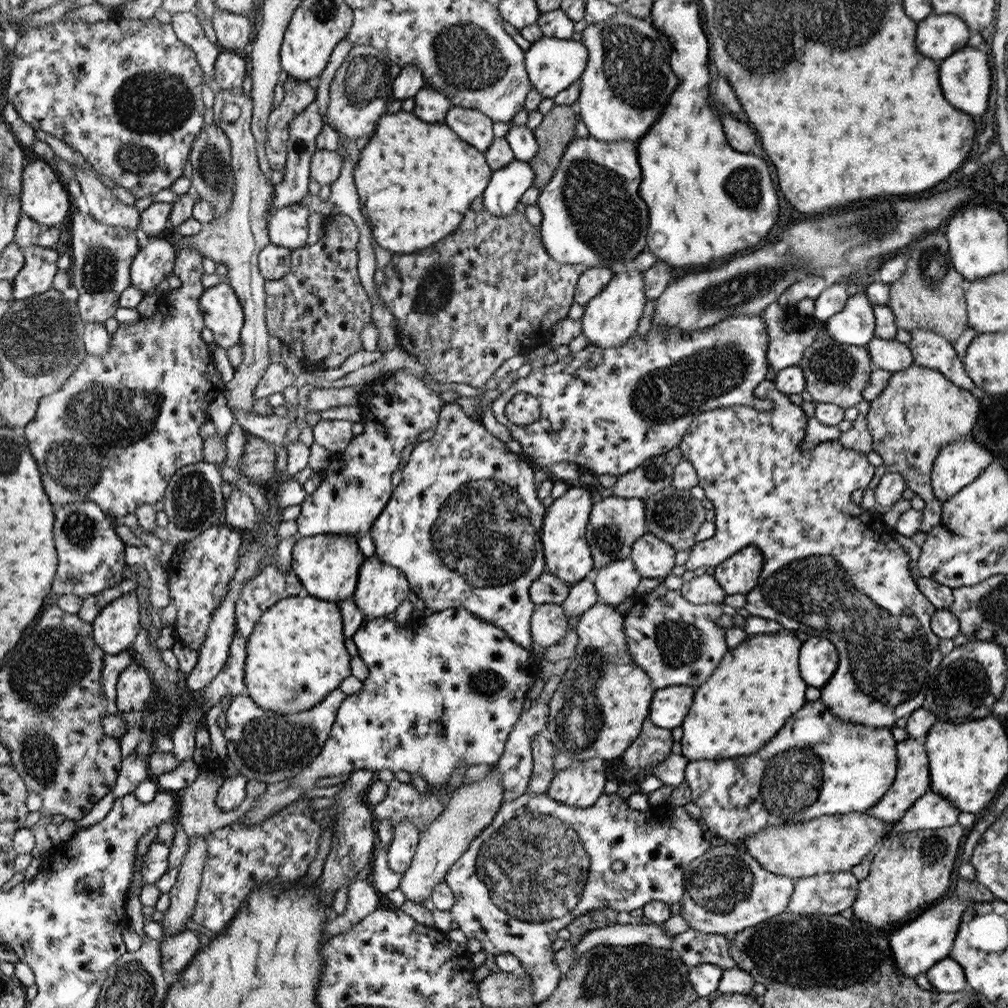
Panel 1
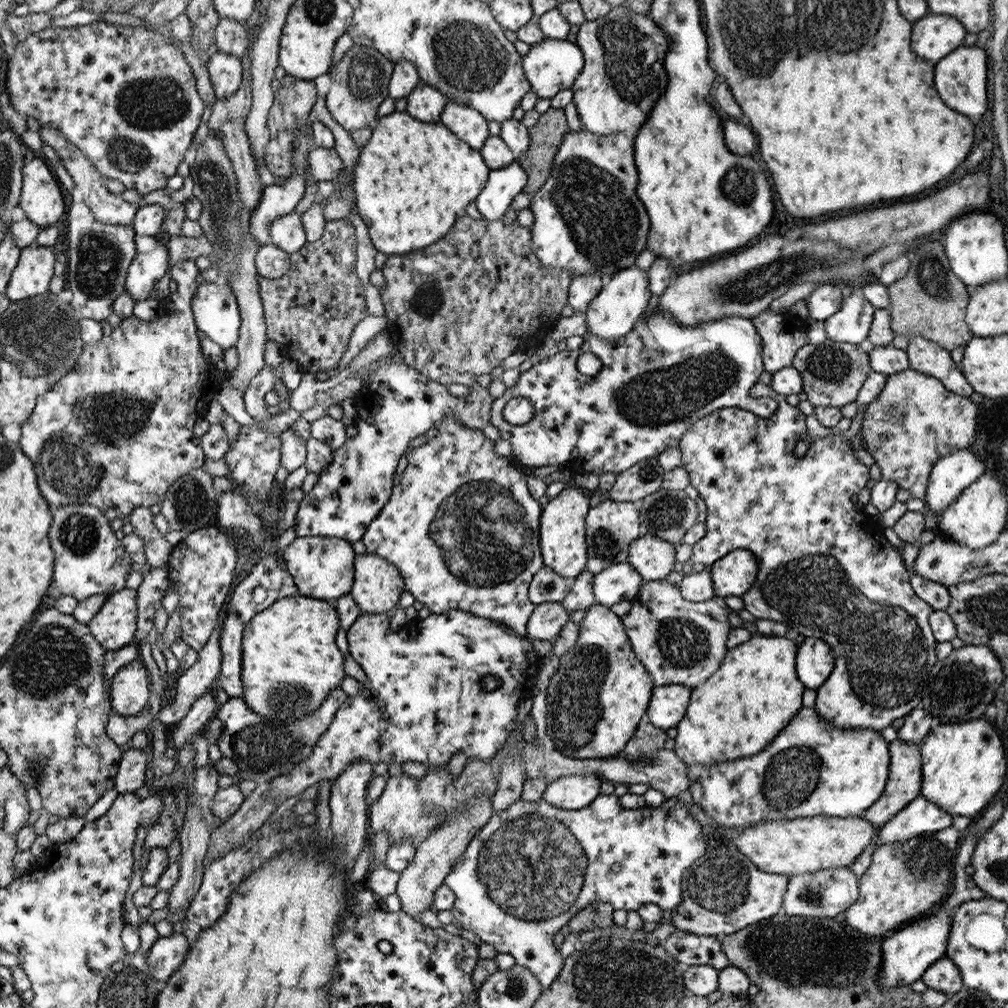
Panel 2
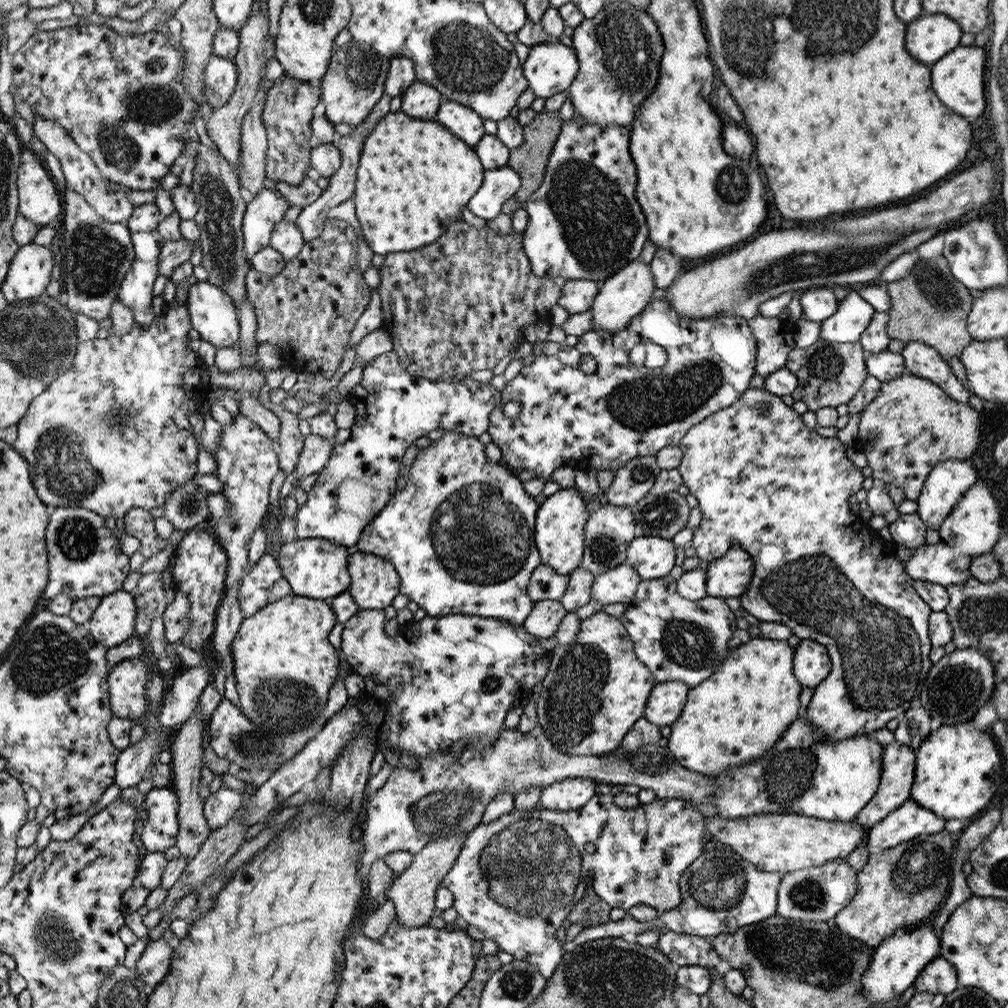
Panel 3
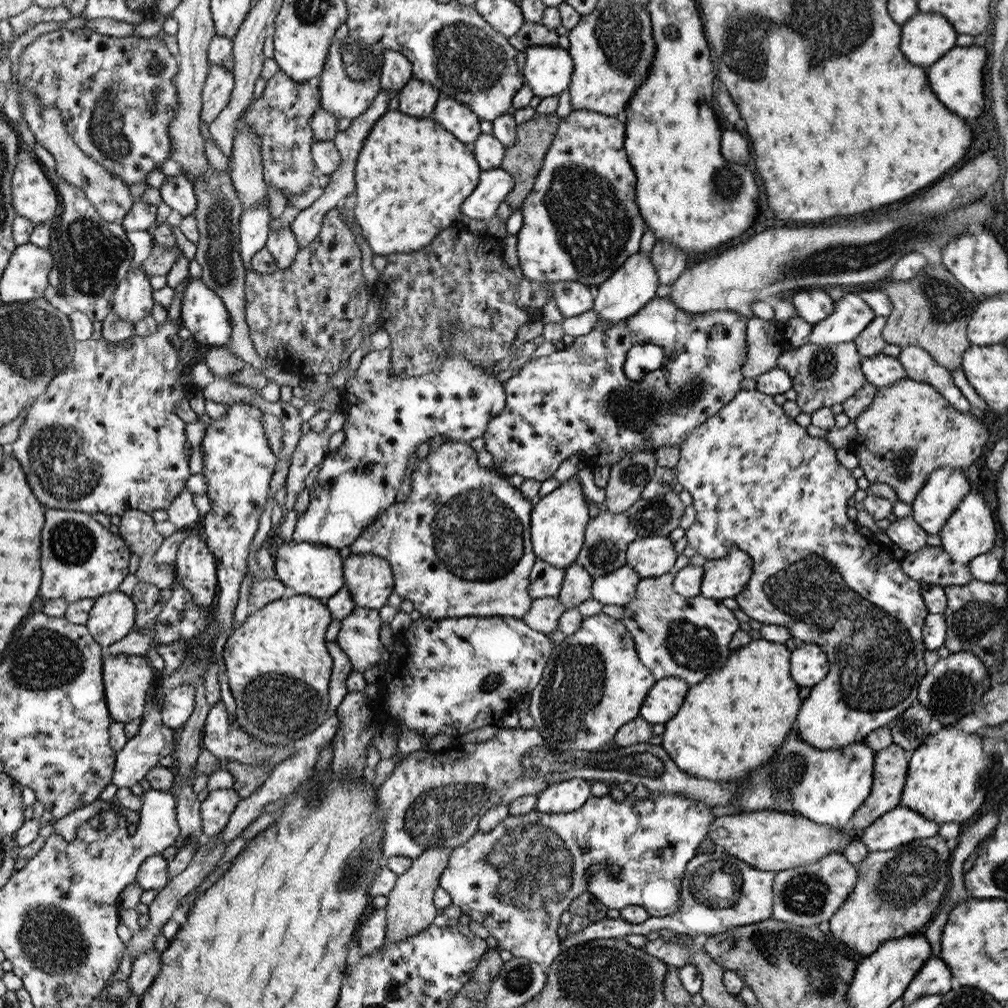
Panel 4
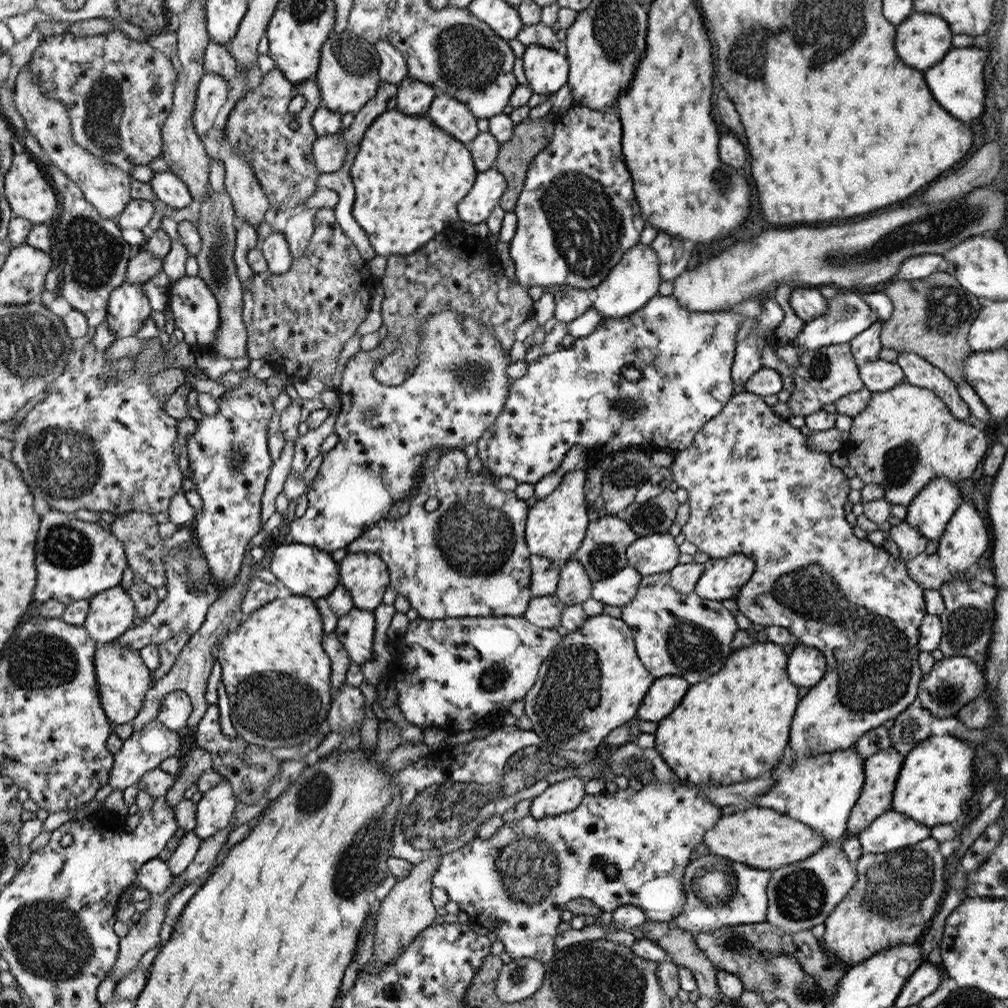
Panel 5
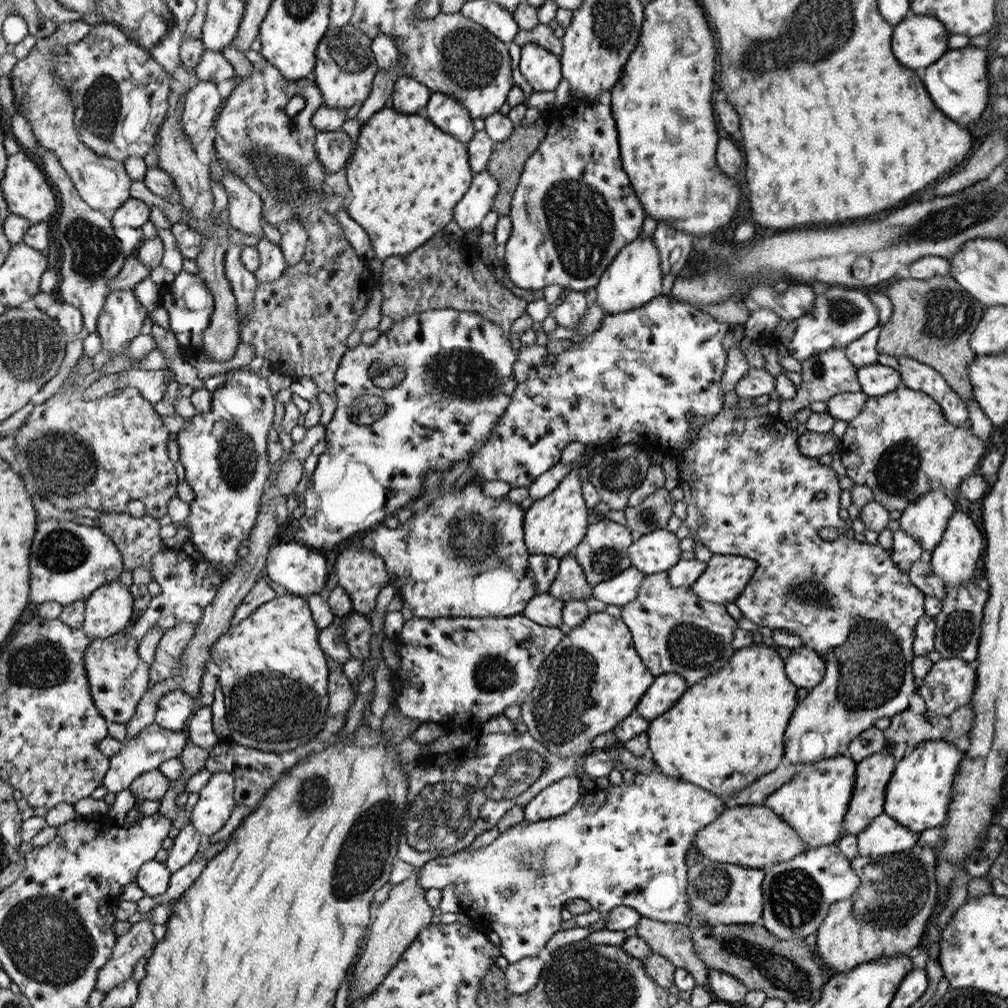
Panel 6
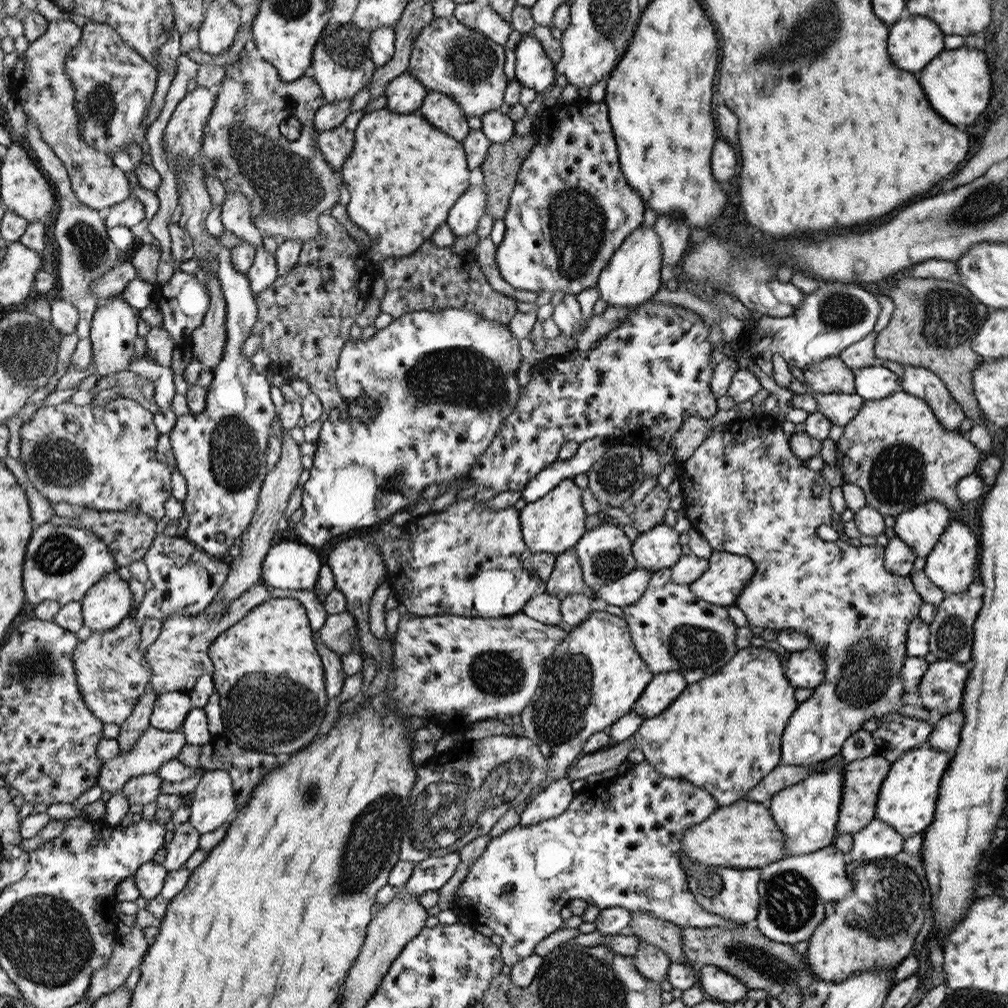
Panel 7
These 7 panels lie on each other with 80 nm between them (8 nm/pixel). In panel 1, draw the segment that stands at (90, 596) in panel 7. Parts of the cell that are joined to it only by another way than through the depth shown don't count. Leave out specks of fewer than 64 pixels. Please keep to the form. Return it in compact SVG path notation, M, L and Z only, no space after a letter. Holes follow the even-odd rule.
M137 588L118 596L93 620L93 638L105 654L115 655L130 650L141 629Z

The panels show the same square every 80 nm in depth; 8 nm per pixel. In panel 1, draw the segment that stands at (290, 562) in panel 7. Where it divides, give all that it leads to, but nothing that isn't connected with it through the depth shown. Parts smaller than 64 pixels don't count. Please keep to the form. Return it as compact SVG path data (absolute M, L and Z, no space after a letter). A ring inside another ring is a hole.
M332 533L297 538L292 549L291 569L308 595L326 601L352 599L366 558L358 549L357 540L358 536L352 534Z

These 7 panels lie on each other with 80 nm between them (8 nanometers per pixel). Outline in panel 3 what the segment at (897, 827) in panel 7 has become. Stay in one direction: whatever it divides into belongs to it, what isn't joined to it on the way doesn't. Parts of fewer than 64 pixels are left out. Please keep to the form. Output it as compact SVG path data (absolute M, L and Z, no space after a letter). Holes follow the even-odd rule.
M970 721L955 725L942 725L938 731L932 731L916 749L915 764L915 782L910 789L910 795L912 795L910 799L914 798L922 809L926 809L946 821L965 821L967 818L972 818L974 814L978 814L980 810L984 810L998 788L996 778L1002 776L1002 768L1004 768L999 745L991 730L979 730Z

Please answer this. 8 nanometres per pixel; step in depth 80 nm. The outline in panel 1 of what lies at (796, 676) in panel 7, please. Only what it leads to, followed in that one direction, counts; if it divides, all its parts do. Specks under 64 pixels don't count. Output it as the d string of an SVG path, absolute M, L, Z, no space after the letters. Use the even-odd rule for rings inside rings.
M807 637L802 644L802 678L810 682L810 686L821 689L840 664L837 647L828 638Z

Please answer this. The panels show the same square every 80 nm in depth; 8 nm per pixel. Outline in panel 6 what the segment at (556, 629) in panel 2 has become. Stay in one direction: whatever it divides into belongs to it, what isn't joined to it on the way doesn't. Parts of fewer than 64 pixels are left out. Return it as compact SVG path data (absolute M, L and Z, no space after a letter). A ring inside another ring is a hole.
M540 593L526 605L524 614L541 625L559 627L562 620L564 601L548 593Z

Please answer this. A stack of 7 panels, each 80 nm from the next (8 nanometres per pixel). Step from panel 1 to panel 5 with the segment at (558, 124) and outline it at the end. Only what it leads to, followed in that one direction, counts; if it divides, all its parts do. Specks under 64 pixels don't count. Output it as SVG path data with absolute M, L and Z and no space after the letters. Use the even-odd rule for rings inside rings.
M546 115L540 119L518 123L514 127L510 140L500 144L500 153L498 153L494 168L504 175L507 182L505 194L499 202L506 212L512 212L516 208L518 197L525 188L525 178L528 176L529 166L532 165L533 158L548 145L552 134L555 134L554 124L552 124L552 120L548 120L548 115Z

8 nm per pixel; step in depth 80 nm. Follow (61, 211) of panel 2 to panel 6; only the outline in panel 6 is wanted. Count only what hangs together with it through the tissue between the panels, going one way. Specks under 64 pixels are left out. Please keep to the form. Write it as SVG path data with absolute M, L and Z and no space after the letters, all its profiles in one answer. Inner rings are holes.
M24 152L7 156L2 189L4 198L8 202L8 210L12 214L27 218L32 225L36 222L44 222L56 210L56 198L54 198L50 184L46 184L46 178L40 172L40 168L36 168L36 164Z

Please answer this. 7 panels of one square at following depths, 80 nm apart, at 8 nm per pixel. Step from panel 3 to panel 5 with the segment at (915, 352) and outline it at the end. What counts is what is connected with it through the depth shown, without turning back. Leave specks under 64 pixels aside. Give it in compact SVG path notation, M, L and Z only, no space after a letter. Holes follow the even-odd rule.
M908 352L900 353L896 364L902 369L906 382L937 394L946 403L954 418L970 420L969 406L959 395L958 386L945 375L944 371L928 363L920 355Z

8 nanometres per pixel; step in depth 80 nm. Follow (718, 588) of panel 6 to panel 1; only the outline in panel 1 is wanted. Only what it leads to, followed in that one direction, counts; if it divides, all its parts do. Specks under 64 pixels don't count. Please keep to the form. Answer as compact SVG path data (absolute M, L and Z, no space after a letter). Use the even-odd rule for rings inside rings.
M750 546L732 554L709 571L727 595L747 595L758 584L764 566L764 554L755 546Z

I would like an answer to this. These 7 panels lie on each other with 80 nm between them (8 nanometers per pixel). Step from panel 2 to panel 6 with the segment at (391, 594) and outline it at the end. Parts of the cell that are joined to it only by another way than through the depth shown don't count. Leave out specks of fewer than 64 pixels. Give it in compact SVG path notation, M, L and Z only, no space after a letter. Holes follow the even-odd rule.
M356 542L345 543L345 547L339 549L335 562L335 572L338 575L338 585L349 594L352 611L363 614L369 620L369 615L375 610L375 600L378 593L390 584L390 575L385 559L377 551L357 545Z

